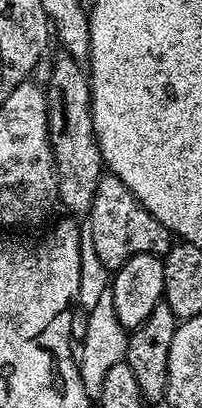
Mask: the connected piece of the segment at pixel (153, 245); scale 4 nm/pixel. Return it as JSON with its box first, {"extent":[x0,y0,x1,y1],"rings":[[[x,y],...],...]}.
{"extent":[89,174,173,270],"rings":[[[104,174],[97,182],[97,194],[93,194],[93,206],[89,213],[91,220],[91,248],[95,256],[110,270],[117,270],[129,262],[137,254],[153,254],[157,257],[164,257],[173,243],[172,232],[121,182],[121,178]]]}

